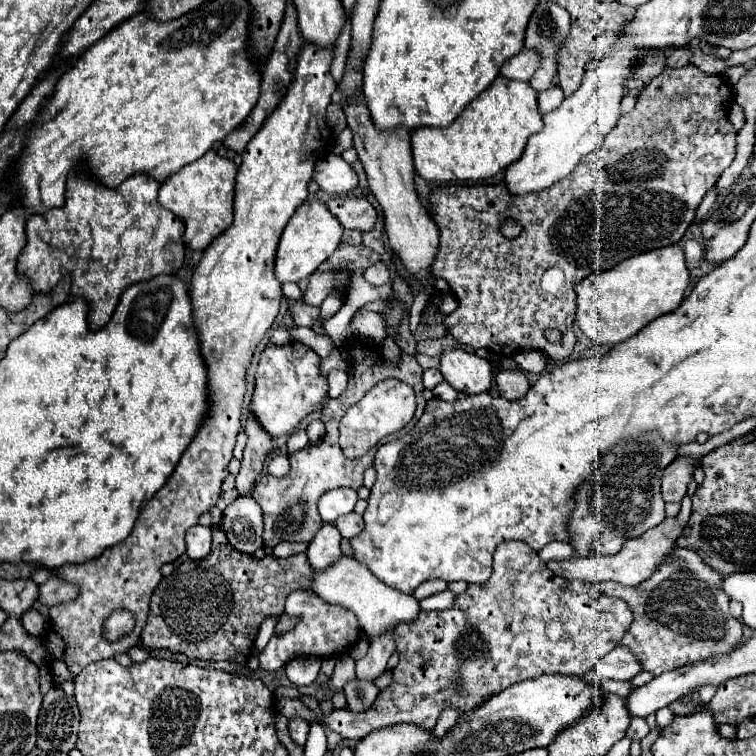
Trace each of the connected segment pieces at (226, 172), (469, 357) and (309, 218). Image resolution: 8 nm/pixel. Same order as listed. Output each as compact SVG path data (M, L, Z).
M208 151L198 161L182 167L166 183L160 185L158 201L184 221L184 243L194 251L204 251L234 219L234 181L238 167L214 151Z
M446 349L442 353L440 371L446 383L450 383L456 391L466 395L484 393L492 385L490 361L478 357L476 353Z
M306 201L302 203L296 213L290 217L284 233L280 235L280 245L276 247L276 279L280 283L298 283L300 279L310 277L338 247L342 237L342 227L332 217L324 201Z

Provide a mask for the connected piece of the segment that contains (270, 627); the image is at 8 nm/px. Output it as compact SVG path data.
M264 621L262 625L260 625L260 629L258 630L258 635L256 637L256 641L254 641L254 646L261 652L274 635L274 629L277 623L266 623Z

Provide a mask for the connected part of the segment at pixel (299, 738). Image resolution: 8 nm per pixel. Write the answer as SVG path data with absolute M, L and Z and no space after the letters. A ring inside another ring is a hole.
M294 717L288 721L288 731L290 731L290 739L304 747L306 743L306 737L308 737L308 731L310 731L310 723L306 719L300 719L300 717Z

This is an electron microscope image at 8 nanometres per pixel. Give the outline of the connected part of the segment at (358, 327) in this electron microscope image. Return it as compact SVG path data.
M360 309L354 319L352 319L352 331L360 337L368 337L368 339L378 339L378 343L382 343L388 333L384 327L384 315L382 313L374 313L368 309Z

